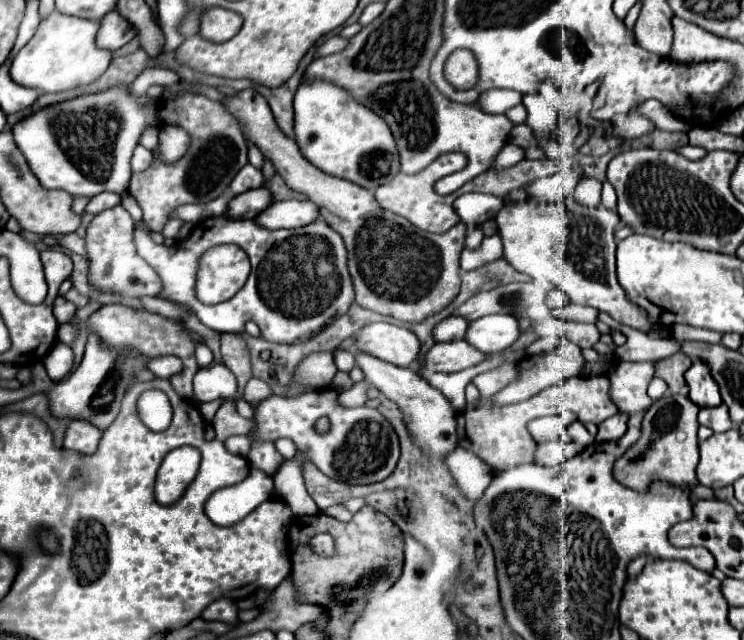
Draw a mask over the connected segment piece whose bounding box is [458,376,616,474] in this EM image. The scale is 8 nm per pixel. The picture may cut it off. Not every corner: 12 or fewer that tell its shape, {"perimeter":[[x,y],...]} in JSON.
{"perimeter":[[608,376],[562,380],[508,406],[458,414],[460,446],[496,474],[534,462],[526,424],[616,414]]}

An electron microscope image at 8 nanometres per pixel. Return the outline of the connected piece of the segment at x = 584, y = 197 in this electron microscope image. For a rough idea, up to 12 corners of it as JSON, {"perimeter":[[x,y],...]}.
{"perimeter":[[586,176],[574,198],[582,206],[598,206],[602,182]]}

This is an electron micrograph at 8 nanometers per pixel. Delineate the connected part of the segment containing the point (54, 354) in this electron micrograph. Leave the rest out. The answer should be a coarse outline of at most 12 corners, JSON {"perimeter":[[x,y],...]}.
{"perimeter":[[56,342],[44,356],[48,376],[58,382],[72,370],[70,346]]}

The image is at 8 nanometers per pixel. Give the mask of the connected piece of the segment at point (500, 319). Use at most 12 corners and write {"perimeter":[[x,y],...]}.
{"perimeter":[[492,314],[470,322],[466,340],[484,354],[510,348],[518,320]]}

